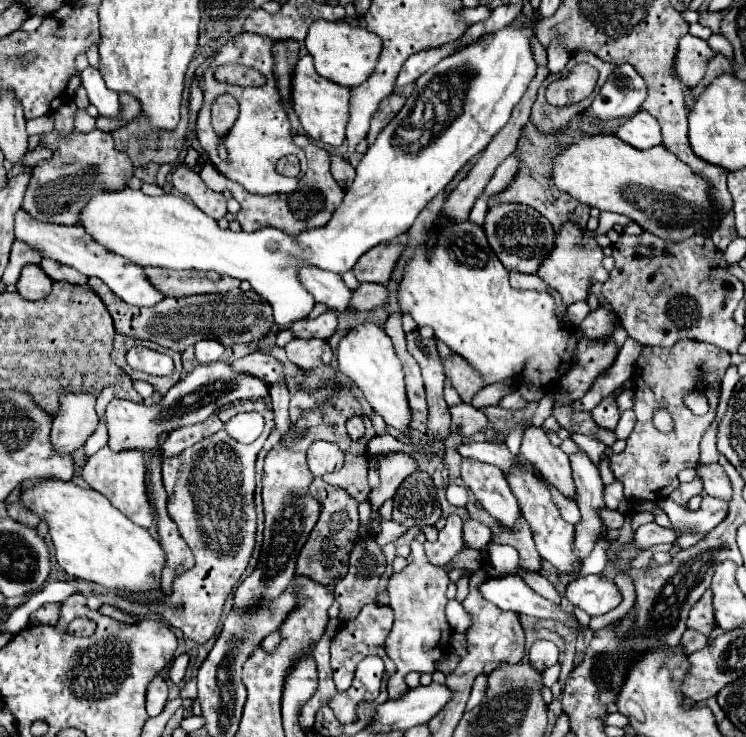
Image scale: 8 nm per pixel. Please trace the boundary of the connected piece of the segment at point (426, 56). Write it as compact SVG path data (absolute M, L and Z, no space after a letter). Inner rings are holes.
M451 42L451 44L441 46L441 48L437 48L437 50L413 54L413 56L403 64L403 68L401 68L401 74L399 74L399 78L397 78L397 88L415 82L421 74L425 74L429 68L433 68L441 58L449 56L449 54L451 54L451 48L455 48L455 44L457 44L457 42Z

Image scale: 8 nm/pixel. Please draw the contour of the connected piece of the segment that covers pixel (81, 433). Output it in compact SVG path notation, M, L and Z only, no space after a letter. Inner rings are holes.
M61 392L59 394L59 412L53 418L51 442L59 452L71 454L79 444L95 432L97 414L95 414L93 392Z

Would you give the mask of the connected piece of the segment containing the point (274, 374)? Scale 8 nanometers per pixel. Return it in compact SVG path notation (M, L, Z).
M253 352L245 358L239 358L231 364L231 368L237 374L255 376L267 384L273 384L275 380L283 378L283 366L271 354L263 354L263 352Z

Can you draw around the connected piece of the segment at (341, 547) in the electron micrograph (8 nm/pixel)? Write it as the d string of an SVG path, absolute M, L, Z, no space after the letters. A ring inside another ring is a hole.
M315 478L315 482L311 483L311 492L319 496L319 502L323 504L323 514L319 516L317 526L313 528L311 536L307 538L297 558L295 576L305 576L327 586L337 583L339 578L343 578L347 572L347 560L349 560L347 544L351 544L351 536L355 536L359 526L359 514L357 514L359 504L355 504L355 500L351 500L343 490L337 490L325 484L321 478Z

